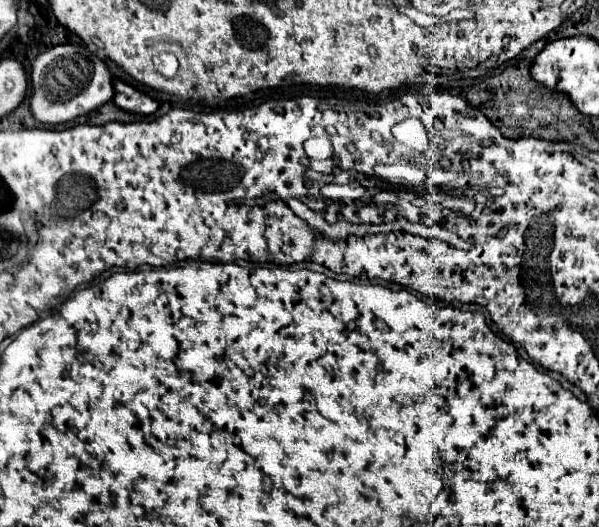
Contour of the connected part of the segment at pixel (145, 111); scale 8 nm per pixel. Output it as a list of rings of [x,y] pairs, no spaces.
[[[115,79],[113,87],[115,90],[113,101],[125,111],[139,113],[139,115],[151,115],[159,107],[159,103],[153,97],[149,97],[147,93],[141,93],[139,89],[135,89],[123,81]]]

